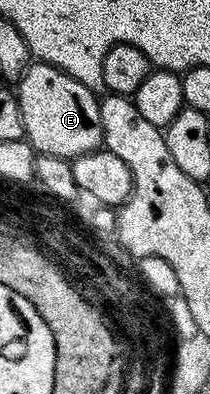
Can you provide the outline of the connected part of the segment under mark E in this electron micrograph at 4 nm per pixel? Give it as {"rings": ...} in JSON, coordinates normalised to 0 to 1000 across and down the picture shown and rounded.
{"rings":[[[148,160],[114,198],[86,206],[76,231],[95,259],[95,289],[114,289],[119,353],[143,358],[167,388],[281,396],[333,411],[362,396],[457,386],[490,373],[471,246],[419,218],[362,208],[362,198],[343,198],[319,183],[295,183],[243,162]]]}

